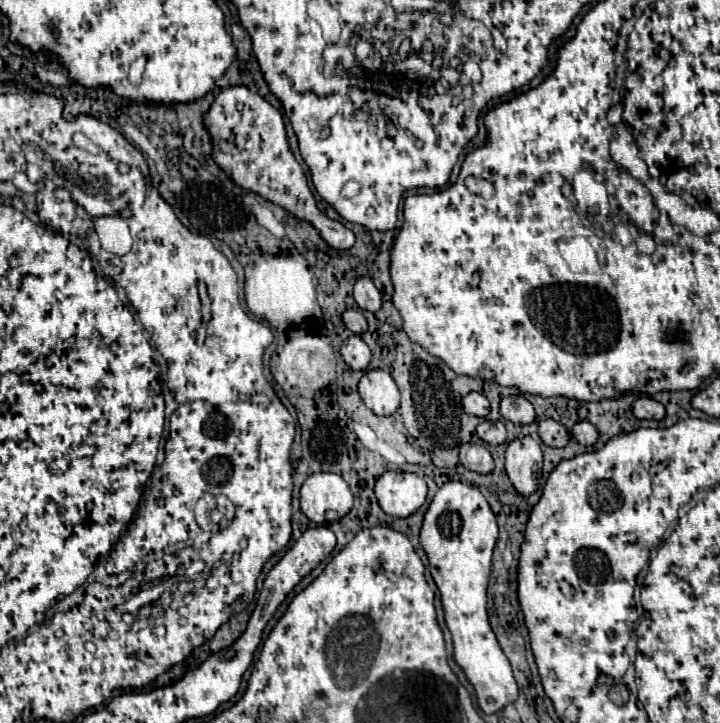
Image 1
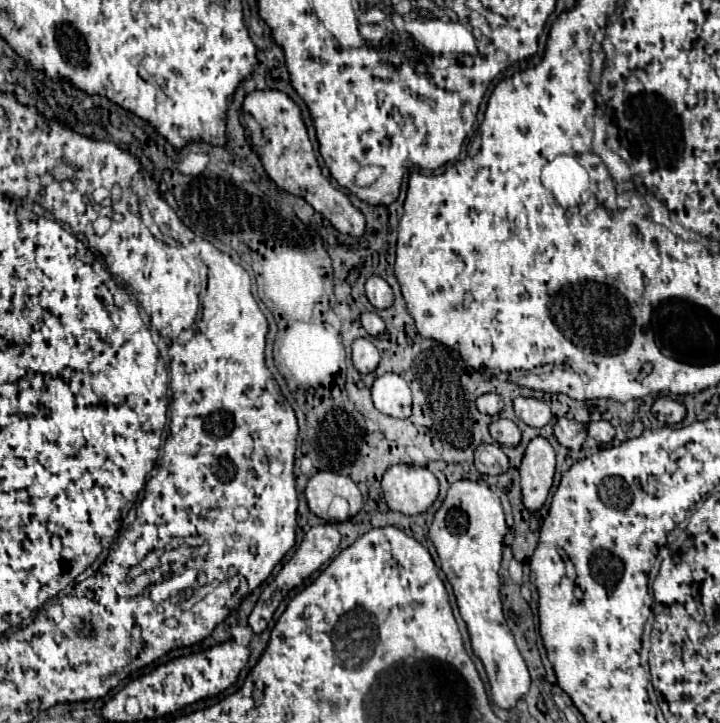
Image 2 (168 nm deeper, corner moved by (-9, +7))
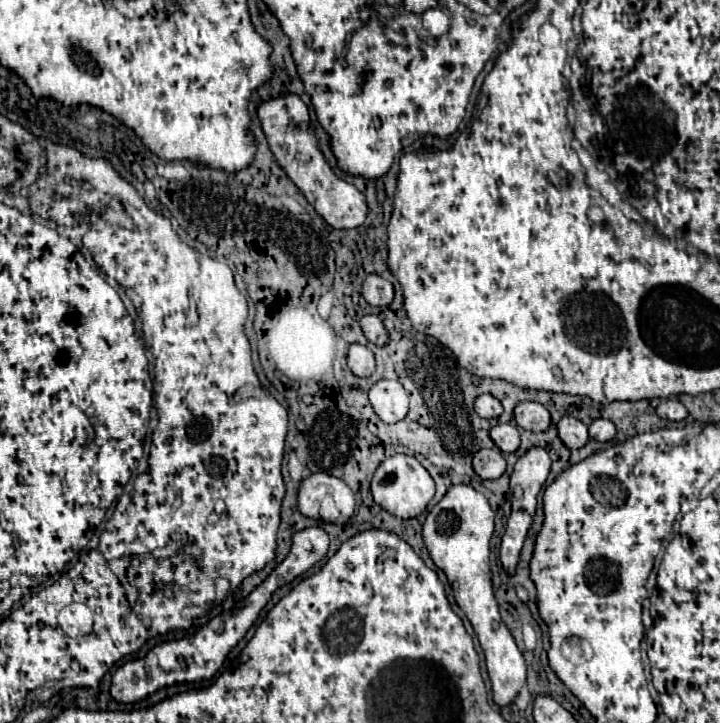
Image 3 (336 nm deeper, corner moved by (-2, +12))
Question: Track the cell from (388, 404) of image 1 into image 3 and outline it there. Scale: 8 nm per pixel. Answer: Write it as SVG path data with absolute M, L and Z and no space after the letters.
M379 380L369 390L369 402L385 424L395 424L407 416L409 398L397 380Z

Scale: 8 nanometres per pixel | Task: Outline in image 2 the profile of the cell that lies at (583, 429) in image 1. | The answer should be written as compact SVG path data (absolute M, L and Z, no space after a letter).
M590 421L588 435L598 443L610 443L614 439L614 427L608 421Z

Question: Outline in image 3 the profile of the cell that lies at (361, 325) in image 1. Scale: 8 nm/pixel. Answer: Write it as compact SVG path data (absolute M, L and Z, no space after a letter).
M373 314L363 316L361 318L361 330L371 344L375 344L375 346L385 346L387 344L387 330L385 330L379 316L373 316Z

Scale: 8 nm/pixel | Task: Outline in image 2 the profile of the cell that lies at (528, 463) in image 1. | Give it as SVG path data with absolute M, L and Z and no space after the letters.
M534 437L522 457L520 463L520 483L524 505L530 511L540 509L546 503L548 491L554 479L554 449L544 437Z

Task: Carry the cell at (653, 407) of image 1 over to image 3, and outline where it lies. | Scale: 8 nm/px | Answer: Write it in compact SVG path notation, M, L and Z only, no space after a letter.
M663 400L657 406L657 414L665 420L673 420L673 422L681 422L687 418L687 408L679 402L679 400Z

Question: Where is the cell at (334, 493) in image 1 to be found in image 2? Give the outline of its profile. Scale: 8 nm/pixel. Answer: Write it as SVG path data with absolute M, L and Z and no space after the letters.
M320 471L308 479L304 493L308 499L310 511L324 521L330 521L328 505L336 495L344 497L350 503L350 517L354 517L362 509L362 495L360 495L356 483L348 475Z

